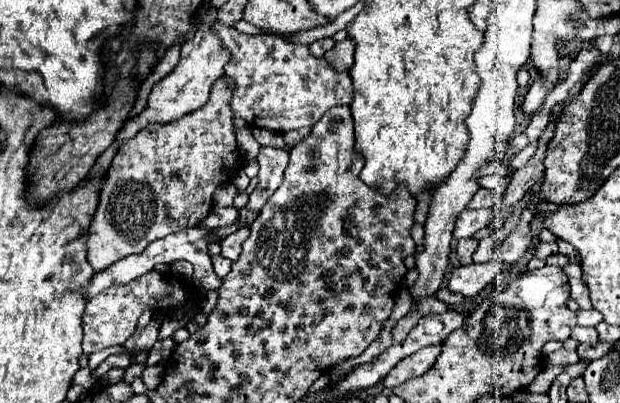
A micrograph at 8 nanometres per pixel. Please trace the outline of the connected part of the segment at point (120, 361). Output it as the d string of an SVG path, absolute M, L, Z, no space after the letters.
M130 351L128 353L122 353L122 355L110 355L98 369L92 371L92 379L98 379L102 377L106 371L110 371L112 367L122 367L126 369L130 365Z

